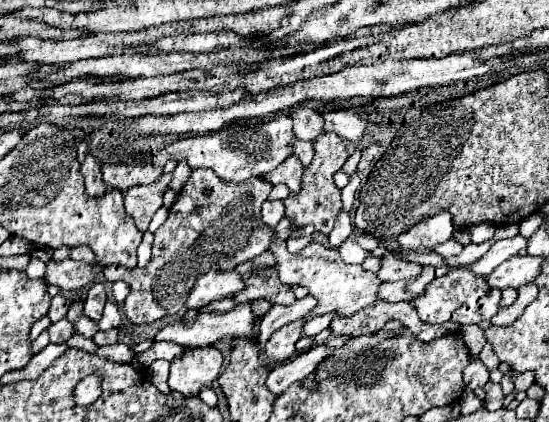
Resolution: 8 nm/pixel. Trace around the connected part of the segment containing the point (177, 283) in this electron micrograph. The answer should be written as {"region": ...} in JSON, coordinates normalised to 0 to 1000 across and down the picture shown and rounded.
{"region":[[[353,400],[324,472],[310,491],[302,528],[281,552],[277,614],[262,637],[193,633],[193,666],[230,666],[237,699],[226,718],[226,746],[237,765],[281,765],[288,756],[321,746],[357,661],[379,637],[423,642],[437,623],[481,600],[503,547],[485,538],[474,519],[474,486],[488,472],[492,438],[477,419],[459,419],[441,434],[404,434],[386,400]]]}

